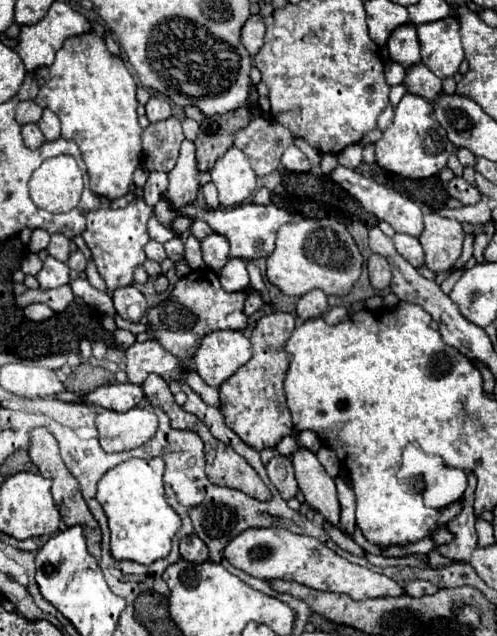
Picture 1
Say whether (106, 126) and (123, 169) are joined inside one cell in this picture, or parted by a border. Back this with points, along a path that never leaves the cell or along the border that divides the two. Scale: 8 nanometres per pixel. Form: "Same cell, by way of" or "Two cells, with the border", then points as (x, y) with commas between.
Same cell, by way of (122, 145)

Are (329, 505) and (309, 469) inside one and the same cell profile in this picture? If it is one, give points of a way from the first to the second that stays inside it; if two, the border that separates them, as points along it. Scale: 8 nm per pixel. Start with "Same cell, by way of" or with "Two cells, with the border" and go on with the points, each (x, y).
Same cell, by way of (315, 487)

